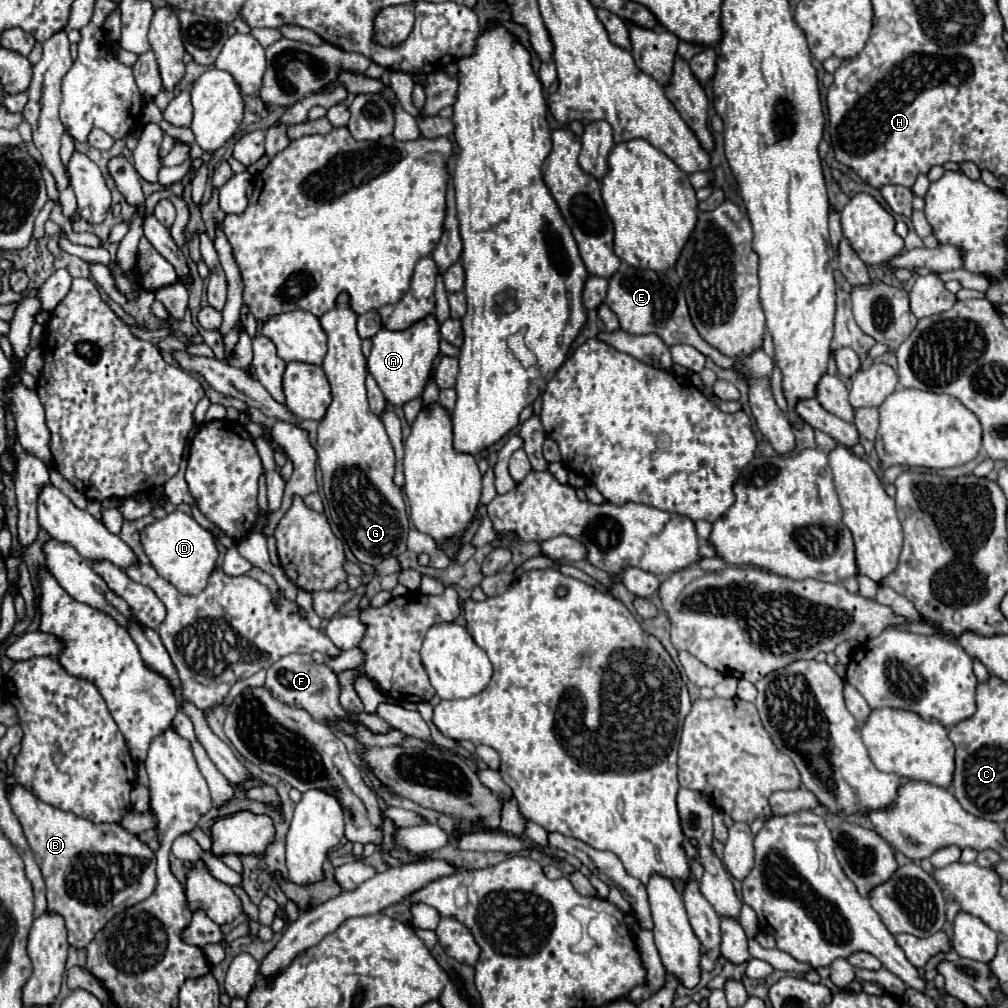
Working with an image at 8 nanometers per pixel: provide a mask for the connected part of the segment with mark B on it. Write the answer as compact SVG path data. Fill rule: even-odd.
M18 782L6 788L8 802L42 870L48 888L48 912L64 918L70 946L86 948L96 932L106 926L108 918L146 900L154 892L154 852L120 824L94 824L72 812L62 812L38 800Z

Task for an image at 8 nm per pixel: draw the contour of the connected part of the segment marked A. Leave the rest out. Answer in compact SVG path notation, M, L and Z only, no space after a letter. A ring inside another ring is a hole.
M428 316L408 330L392 332L382 328L372 338L372 352L368 356L368 372L376 378L384 398L392 406L404 406L406 402L418 398L426 386L428 372L432 366L432 360L440 354L438 350L440 342L440 326L434 316Z

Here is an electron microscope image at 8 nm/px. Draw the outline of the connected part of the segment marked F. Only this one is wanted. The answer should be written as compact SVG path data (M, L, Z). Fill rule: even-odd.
M288 654L288 656L282 656L280 660L276 660L268 668L264 688L280 702L284 702L288 706L304 708L318 722L326 722L326 720L332 722L336 716L346 714L338 702L340 686L338 686L336 674L330 668L326 668L324 664L314 662L314 658L310 654Z

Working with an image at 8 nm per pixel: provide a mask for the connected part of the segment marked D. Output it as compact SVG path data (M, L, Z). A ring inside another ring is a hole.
M176 510L168 514L162 520L154 520L148 524L142 534L142 546L150 560L150 564L156 568L156 572L168 580L180 594L196 596L206 588L206 580L210 572L216 568L218 550L212 534L204 530L192 516Z

